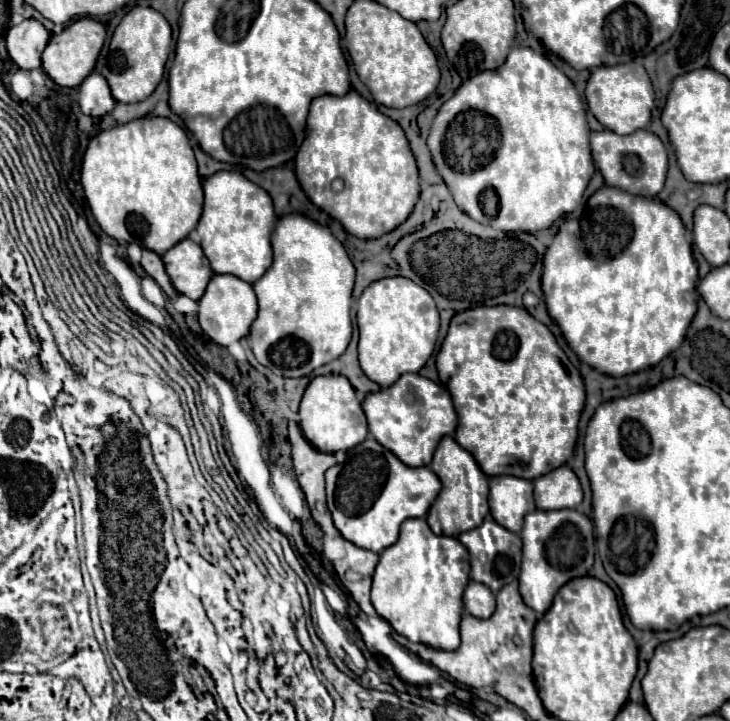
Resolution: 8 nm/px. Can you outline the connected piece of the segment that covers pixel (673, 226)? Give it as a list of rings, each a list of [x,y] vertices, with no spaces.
[[[602,186],[600,190],[596,190],[590,198],[588,198],[588,212],[590,212],[590,218],[592,222],[582,222],[584,224],[584,242],[580,235],[580,225],[578,220],[565,220],[560,226],[560,229],[552,244],[548,246],[548,250],[543,259],[543,270],[541,277],[541,288],[546,298],[546,306],[548,306],[548,312],[550,316],[558,322],[566,342],[570,344],[570,348],[578,354],[578,358],[586,364],[590,364],[592,368],[596,368],[598,372],[602,374],[608,374],[608,376],[626,376],[626,374],[634,374],[634,372],[640,372],[640,370],[646,370],[650,366],[656,366],[662,358],[666,358],[672,350],[676,350],[684,336],[686,336],[686,330],[696,314],[696,302],[684,302],[684,296],[688,292],[694,292],[696,290],[696,280],[698,280],[698,264],[694,260],[692,252],[692,244],[690,240],[686,238],[686,228],[680,220],[680,216],[664,204],[658,197],[648,198],[644,196],[635,196],[624,192],[624,190],[618,190],[618,188],[612,188],[612,186]]]

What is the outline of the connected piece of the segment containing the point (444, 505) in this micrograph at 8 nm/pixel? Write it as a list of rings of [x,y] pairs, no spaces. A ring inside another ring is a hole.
[[[452,436],[442,438],[434,452],[434,460],[430,464],[430,470],[436,472],[436,476],[442,482],[442,490],[436,496],[434,504],[428,512],[428,524],[434,534],[444,536],[458,536],[466,530],[472,530],[482,524],[488,508],[488,476],[482,474],[480,466],[474,462],[472,454],[468,450],[462,450],[462,446],[456,444]]]

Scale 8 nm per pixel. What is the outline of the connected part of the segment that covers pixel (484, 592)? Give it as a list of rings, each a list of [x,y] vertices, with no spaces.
[[[470,580],[464,590],[464,610],[476,618],[490,618],[496,608],[496,600],[488,586]]]

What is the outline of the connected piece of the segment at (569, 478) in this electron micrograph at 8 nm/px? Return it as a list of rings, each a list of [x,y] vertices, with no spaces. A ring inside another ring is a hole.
[[[566,464],[534,480],[534,500],[538,510],[576,508],[582,502],[582,488]]]

